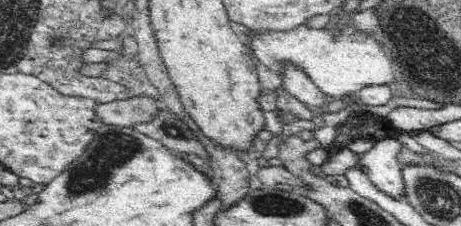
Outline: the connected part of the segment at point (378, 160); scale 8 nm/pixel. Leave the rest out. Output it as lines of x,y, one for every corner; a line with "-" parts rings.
394,138
375,141
374,151
360,155
361,170
376,190
394,199
403,199
404,177
396,155
403,144

